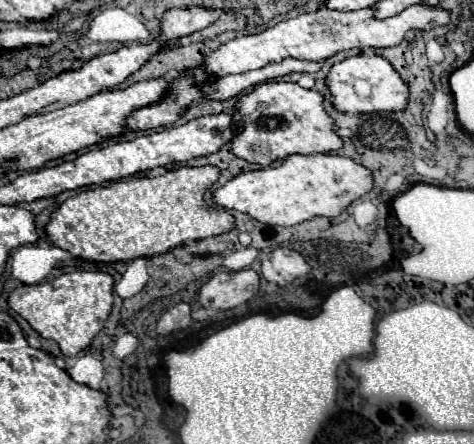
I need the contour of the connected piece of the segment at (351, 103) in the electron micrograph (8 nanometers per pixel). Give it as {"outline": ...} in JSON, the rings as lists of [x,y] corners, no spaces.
{"outline":[[[357,55],[333,65],[327,75],[327,87],[333,95],[333,105],[343,113],[405,111],[409,103],[409,85],[393,65],[379,55]]]}

